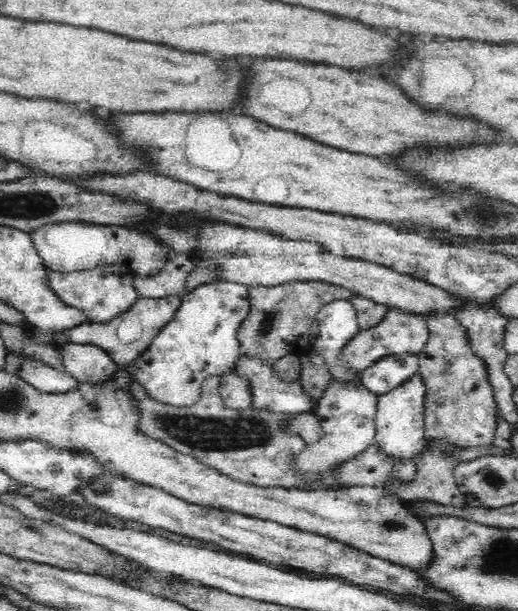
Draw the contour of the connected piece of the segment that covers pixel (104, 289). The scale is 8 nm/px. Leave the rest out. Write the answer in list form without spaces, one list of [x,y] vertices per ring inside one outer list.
[[[101,265],[88,271],[70,273],[49,270],[48,283],[61,300],[83,311],[88,316],[89,322],[108,323],[127,312],[128,308],[141,297],[134,284],[135,276],[136,274],[126,265]]]

